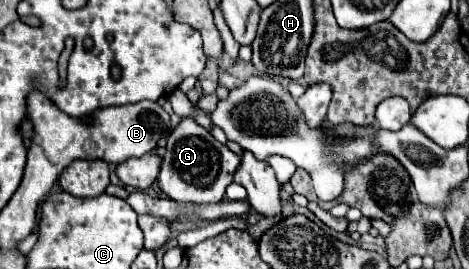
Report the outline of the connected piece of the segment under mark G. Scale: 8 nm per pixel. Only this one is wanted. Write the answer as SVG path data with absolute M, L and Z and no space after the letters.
M182 120L168 136L166 154L158 174L158 186L174 202L220 202L238 164L240 156L220 144L210 132L206 132L194 120Z

